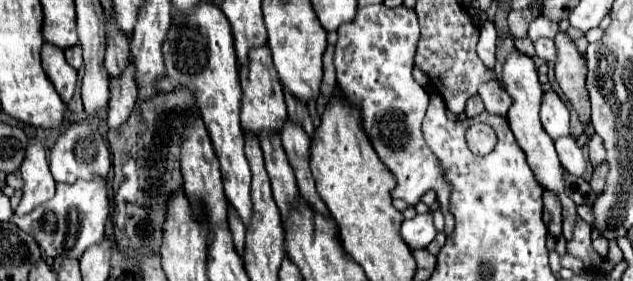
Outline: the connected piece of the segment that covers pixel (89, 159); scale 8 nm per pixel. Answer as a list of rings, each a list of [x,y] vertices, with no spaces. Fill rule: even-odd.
[[[87,120],[71,122],[65,132],[59,134],[55,146],[51,148],[51,174],[57,182],[73,184],[77,178],[93,178],[93,176],[107,176],[111,168],[111,152],[107,148],[107,140],[101,136],[97,126],[89,124]]]

